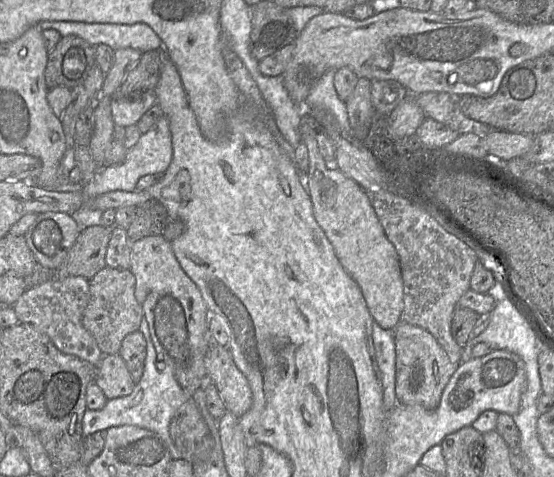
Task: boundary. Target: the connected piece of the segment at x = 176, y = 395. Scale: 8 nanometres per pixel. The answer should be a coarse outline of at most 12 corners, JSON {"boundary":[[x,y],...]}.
{"boundary":[[145,318],[140,381],[129,395],[87,409],[83,437],[134,425],[156,433],[182,459],[169,425],[192,394],[157,359]]}

